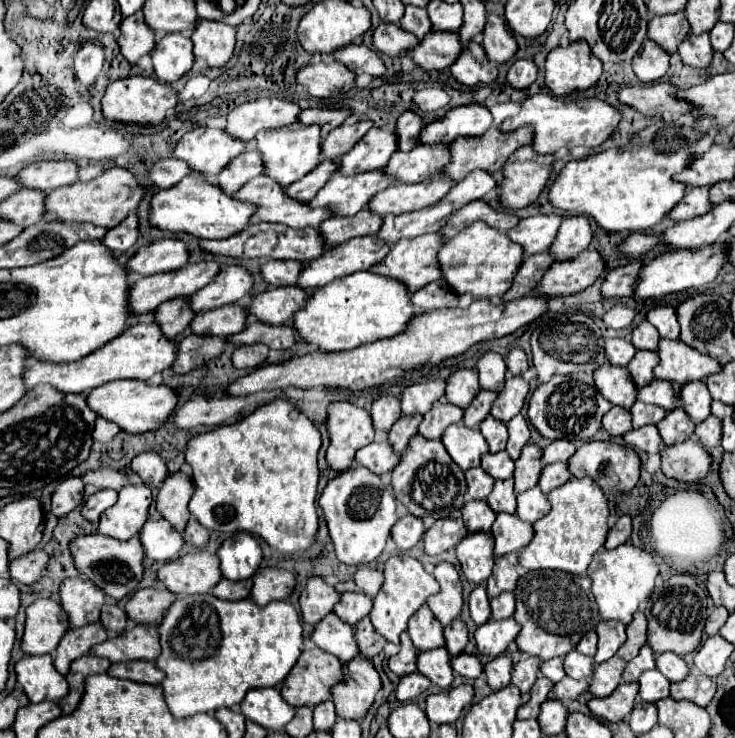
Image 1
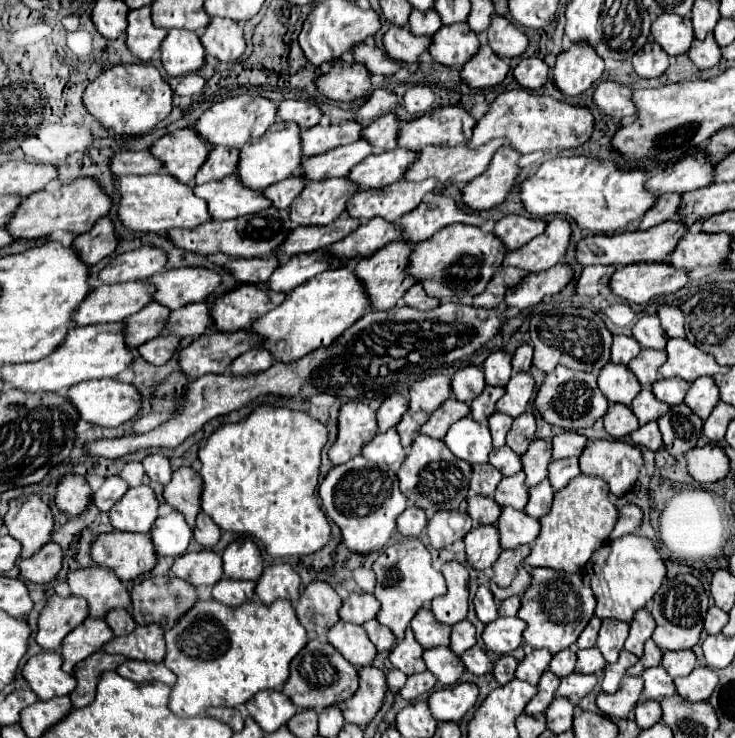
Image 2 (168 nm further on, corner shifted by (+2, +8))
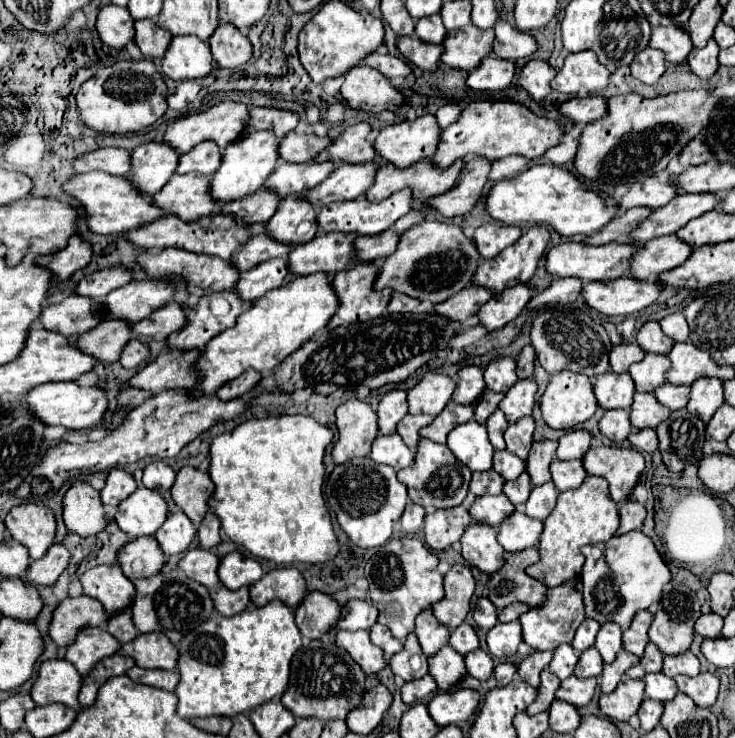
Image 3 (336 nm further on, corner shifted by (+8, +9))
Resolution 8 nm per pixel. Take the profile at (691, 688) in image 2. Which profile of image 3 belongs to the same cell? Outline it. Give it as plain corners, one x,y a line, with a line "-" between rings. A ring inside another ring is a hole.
699,673
697,677
679,675
675,681
677,681
679,691
691,697
697,707
711,707
717,699
719,679
711,673

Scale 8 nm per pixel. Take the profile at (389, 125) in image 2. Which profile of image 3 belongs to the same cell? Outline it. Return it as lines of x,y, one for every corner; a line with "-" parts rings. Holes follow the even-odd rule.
357,123
343,129
333,143
323,149
315,159
317,161
341,161
341,163
361,163
375,157
373,143
369,143
371,127
367,123

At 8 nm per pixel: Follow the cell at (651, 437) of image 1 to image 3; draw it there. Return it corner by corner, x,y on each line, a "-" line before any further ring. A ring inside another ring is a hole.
641,429
641,431
637,431
637,433
631,433
629,443
631,443
637,451
647,451
647,453
653,453
653,451
659,447
655,429

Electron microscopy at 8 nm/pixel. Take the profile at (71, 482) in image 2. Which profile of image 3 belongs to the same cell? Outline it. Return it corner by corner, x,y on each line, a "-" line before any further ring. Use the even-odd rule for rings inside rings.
77,481
63,497
63,519
71,533
79,537
99,535
109,517
105,515
99,491
85,481

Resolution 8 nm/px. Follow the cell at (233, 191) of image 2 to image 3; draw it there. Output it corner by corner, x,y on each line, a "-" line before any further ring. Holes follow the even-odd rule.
201,173
173,175
171,181
167,181
165,187
151,197
151,201
153,201
153,205
163,207
165,213
179,215
183,221
195,221
203,215
213,215
213,209
215,209
215,201
209,195
209,177
205,177

